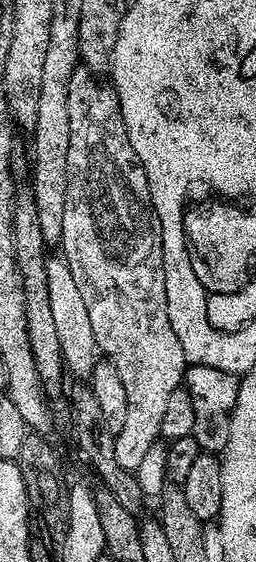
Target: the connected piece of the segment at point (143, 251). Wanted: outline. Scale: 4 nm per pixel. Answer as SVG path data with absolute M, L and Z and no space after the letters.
M79 65L72 73L72 81L68 81L68 122L72 129L72 137L68 145L68 185L66 186L66 200L64 201L64 225L62 226L61 254L64 256L68 269L72 269L72 278L76 281L76 289L84 296L84 305L88 308L88 317L92 321L92 334L96 336L99 352L112 364L116 365L116 373L120 373L120 381L124 381L124 394L128 397L128 417L124 421L124 429L114 436L116 461L120 467L126 467L131 473L137 472L144 453L152 449L159 442L162 430L160 421L164 418L164 405L168 405L168 397L177 387L183 386L187 362L184 349L180 349L180 337L172 330L172 321L168 321L168 305L164 293L164 249L162 248L162 230L160 217L156 217L156 209L152 205L152 193L148 189L148 177L144 173L144 165L140 157L132 149L128 141L128 129L124 125L124 117L120 109L118 94L114 92L109 82L95 77L85 65Z

